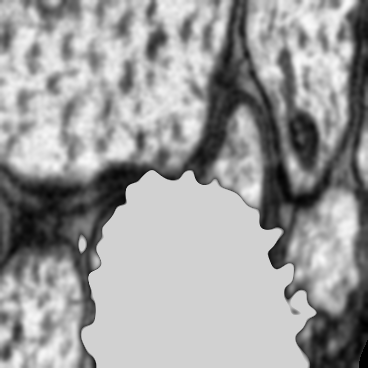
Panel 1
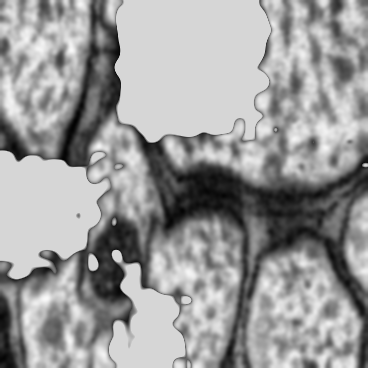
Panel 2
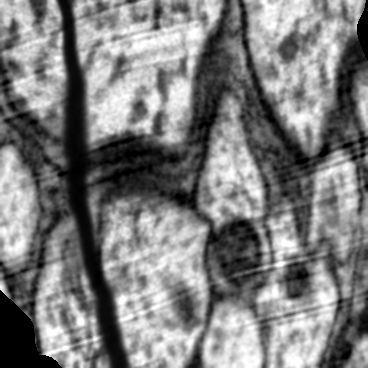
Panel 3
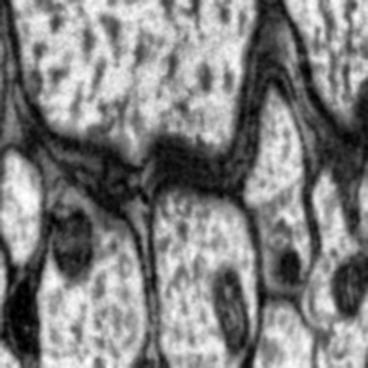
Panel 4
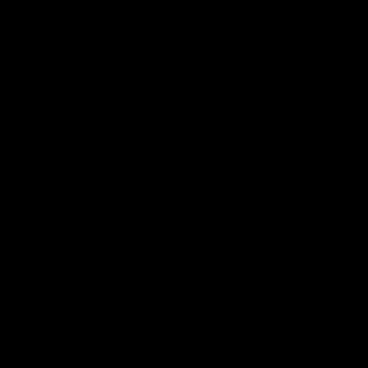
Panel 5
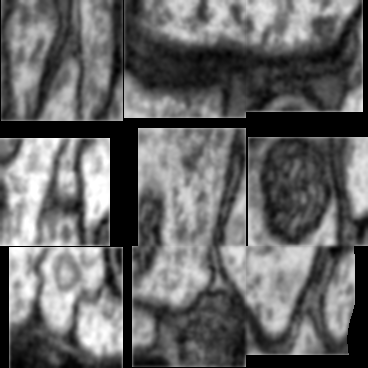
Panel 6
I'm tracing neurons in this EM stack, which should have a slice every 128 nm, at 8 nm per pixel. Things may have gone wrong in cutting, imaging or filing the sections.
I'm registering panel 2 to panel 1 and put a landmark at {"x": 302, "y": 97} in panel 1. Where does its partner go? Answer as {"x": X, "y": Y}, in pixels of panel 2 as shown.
{"x": 38, "y": 103}

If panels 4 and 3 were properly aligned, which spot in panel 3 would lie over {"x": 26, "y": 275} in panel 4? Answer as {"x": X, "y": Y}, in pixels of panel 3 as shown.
{"x": 16, "y": 254}

